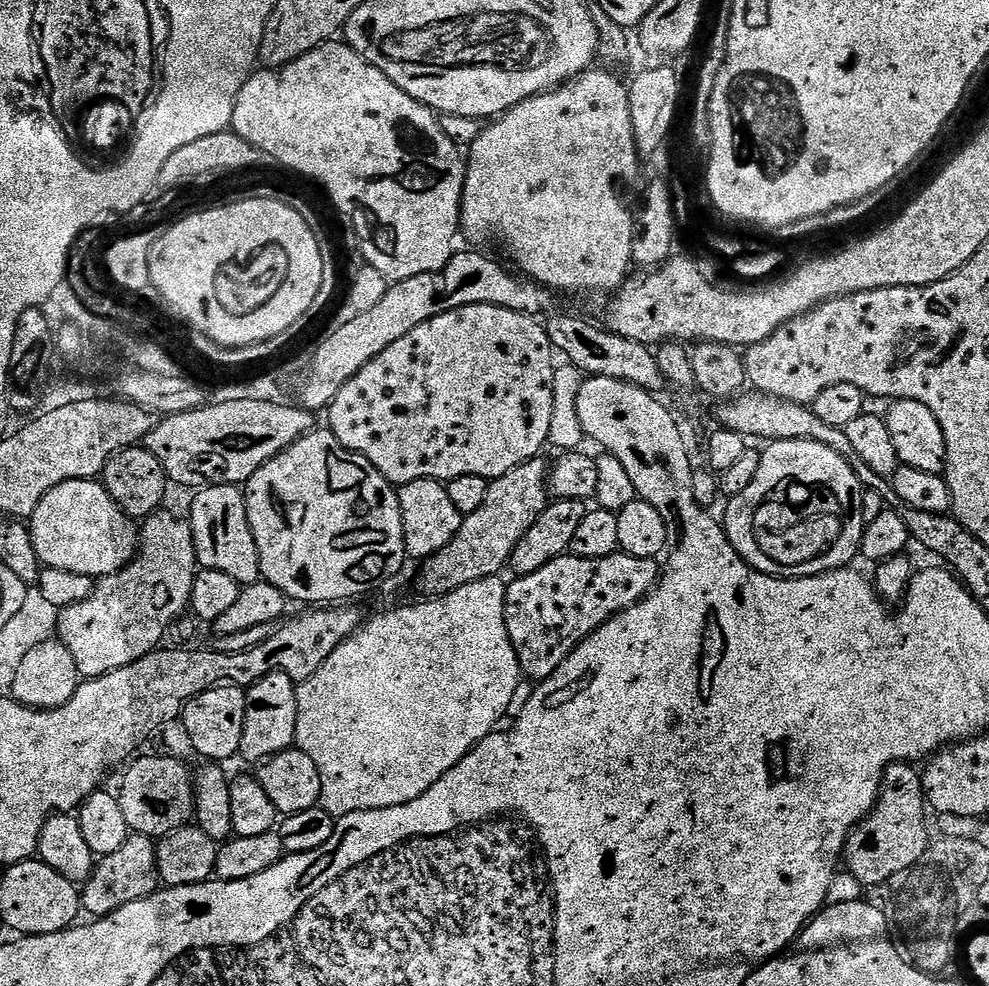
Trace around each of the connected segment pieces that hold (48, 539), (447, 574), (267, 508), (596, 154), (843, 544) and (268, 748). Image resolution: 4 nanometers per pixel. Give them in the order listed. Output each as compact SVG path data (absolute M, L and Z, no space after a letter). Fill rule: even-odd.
M99 479L71 480L54 486L30 518L34 550L45 568L70 570L99 578L122 570L136 558L140 546L138 524L110 498Z
M537 458L528 460L522 466L514 466L514 470L510 470L499 476L497 480L491 481L482 506L478 506L478 510L474 510L474 514L464 518L458 534L454 534L454 538L450 538L450 542L446 546L442 546L442 550L438 550L438 554L428 557L419 565L420 588L424 591L423 595L428 598L445 596L458 590L458 586L466 586L470 582L478 582L482 578L501 575L505 571L503 568L509 567L514 550L518 546L518 542L522 542L526 530L530 530L530 526L534 526L534 522L538 522L541 514L548 509L550 503L549 471L549 461Z
M313 430L304 435L301 440L294 442L282 454L267 460L255 474L243 485L246 498L246 514L250 518L250 530L254 534L254 542L258 546L260 559L260 574L268 583L278 586L289 601L301 600L304 606L332 606L337 602L352 602L355 596L364 596L375 588L383 586L387 580L392 580L404 568L406 553L404 550L404 535L402 534L402 510L397 489L386 479L366 457L357 452L346 450L342 442L331 430Z
M593 66L580 75L569 80L551 92L541 92L529 100L523 100L503 116L493 119L466 152L466 167L464 169L464 197L460 203L462 217L462 236L473 240L473 245L484 246L491 236L501 236L508 247L510 255L516 259L515 267L527 279L543 284L549 290L560 292L608 292L615 294L625 280L629 279L628 268L633 267L632 238L634 235L634 212L628 209L628 200L620 196L620 188L632 184L640 176L642 157L634 142L634 126L630 118L630 102L628 101L627 83L623 84L615 71L609 71L603 66Z
M774 440L765 448L768 449L763 449L760 452L758 471L754 474L754 479L750 481L750 486L746 486L746 490L742 490L742 494L731 497L725 503L728 505L724 508L722 523L724 532L728 535L728 540L734 546L734 550L738 550L738 554L752 567L753 572L761 572L762 574L770 574L781 578L817 576L835 568L849 567L853 563L852 559L857 559L865 526L862 518L862 498L866 489L860 485L860 479L856 477L854 470L850 470L847 462L837 452L830 450L830 446L826 446L817 440Z
M271 672L247 689L246 726L242 726L242 746L239 750L241 757L263 762L295 745L298 726L297 687L297 681L291 680L286 673Z

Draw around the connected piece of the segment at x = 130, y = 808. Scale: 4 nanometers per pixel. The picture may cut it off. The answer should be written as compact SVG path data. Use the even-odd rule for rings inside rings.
M143 756L127 765L128 773L120 784L118 799L122 815L133 833L163 838L193 819L194 776L191 771L188 773L182 761L172 756Z

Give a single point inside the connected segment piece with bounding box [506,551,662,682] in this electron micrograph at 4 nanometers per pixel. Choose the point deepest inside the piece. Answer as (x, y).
(549, 613)

